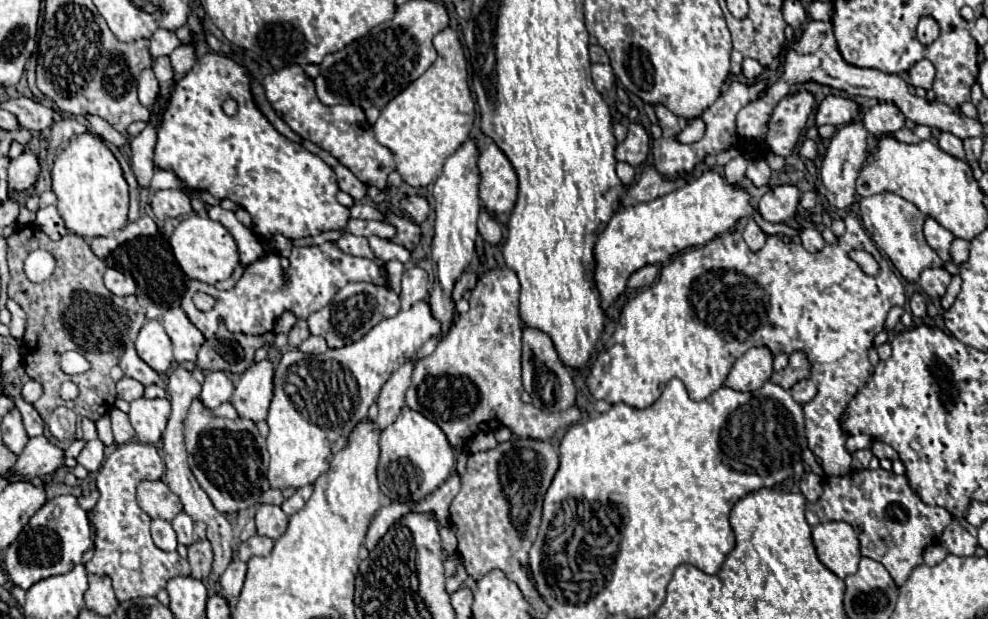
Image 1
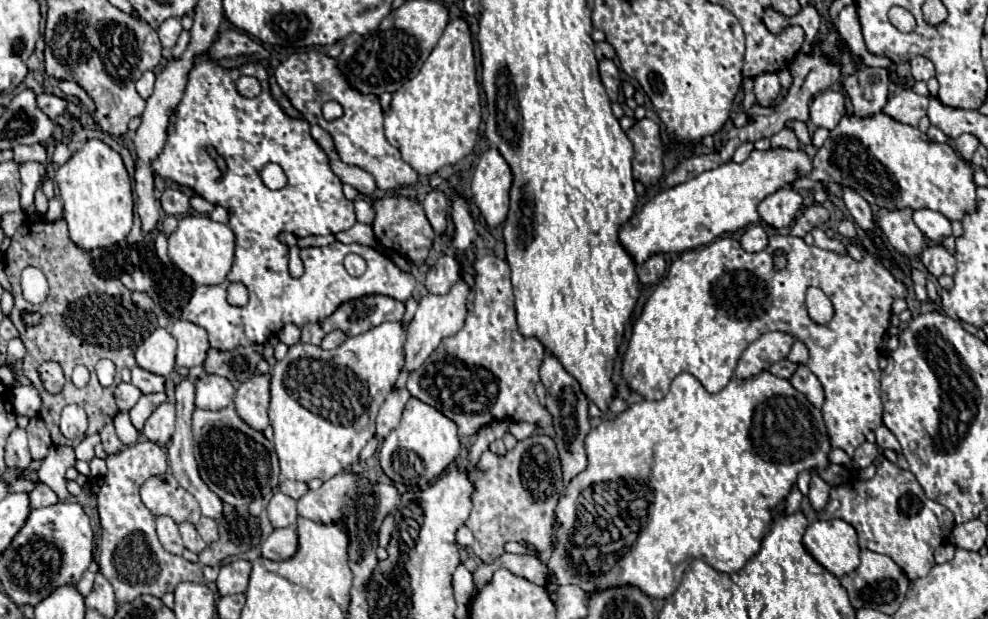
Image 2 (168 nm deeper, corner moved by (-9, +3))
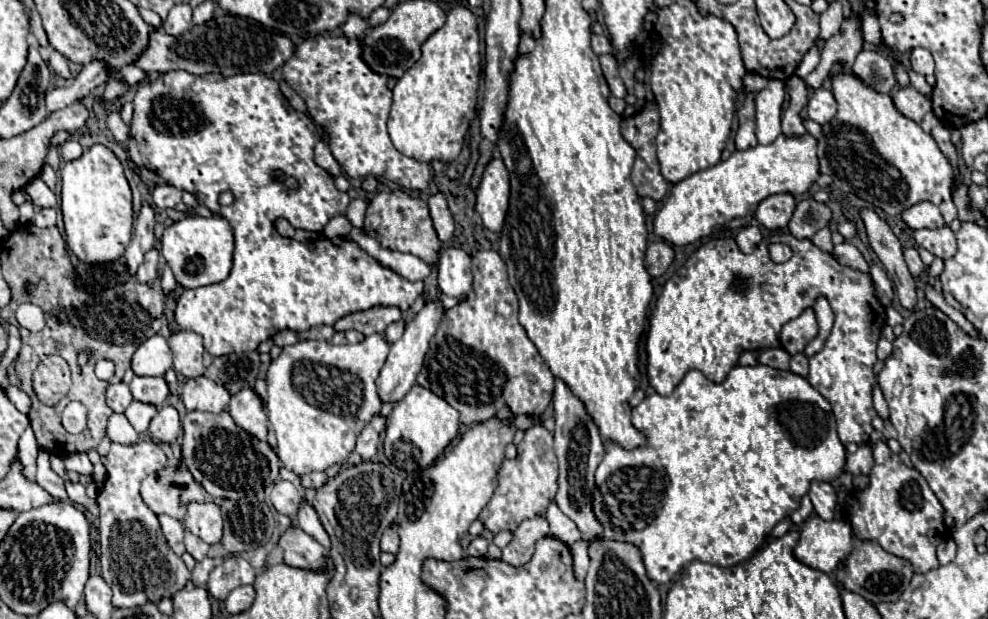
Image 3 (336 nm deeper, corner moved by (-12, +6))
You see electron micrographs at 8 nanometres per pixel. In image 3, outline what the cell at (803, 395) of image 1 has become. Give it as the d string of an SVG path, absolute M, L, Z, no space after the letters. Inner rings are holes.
M797 353L791 357L791 371L795 375L801 375L801 377L809 375L809 363L807 363L807 357L803 353Z

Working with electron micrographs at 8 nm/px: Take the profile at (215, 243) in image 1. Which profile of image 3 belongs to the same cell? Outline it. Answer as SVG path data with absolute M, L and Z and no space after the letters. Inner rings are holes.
M187 215L181 221L175 221L171 227L165 229L161 237L161 251L169 267L173 269L177 281L187 287L195 289L201 285L213 285L227 279L231 271L231 257L233 257L233 229L223 217L201 217L201 215Z

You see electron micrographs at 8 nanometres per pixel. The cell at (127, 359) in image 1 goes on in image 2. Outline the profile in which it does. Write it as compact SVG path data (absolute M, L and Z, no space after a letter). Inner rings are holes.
M138 366L132 368L132 384L142 392L142 394L154 394L154 392L164 392L164 378L156 376L152 372L140 370Z

